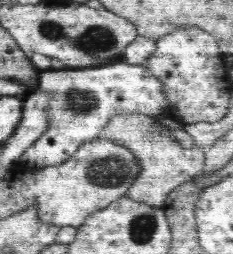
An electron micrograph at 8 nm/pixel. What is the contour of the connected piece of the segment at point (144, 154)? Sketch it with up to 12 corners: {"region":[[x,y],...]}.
{"region":[[114,115],[99,138],[125,145],[141,171],[127,197],[163,207],[204,171],[164,120]]}

